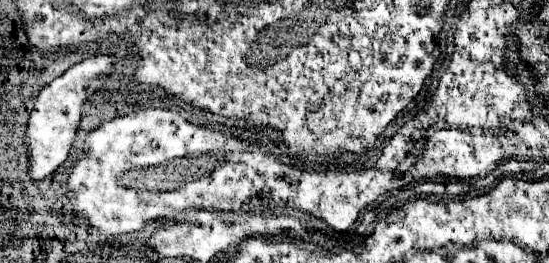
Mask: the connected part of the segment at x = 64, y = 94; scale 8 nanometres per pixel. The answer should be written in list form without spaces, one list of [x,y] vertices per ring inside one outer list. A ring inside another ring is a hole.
[[[108,55],[90,57],[90,59],[70,67],[66,73],[56,77],[52,83],[48,83],[38,93],[38,97],[34,101],[34,109],[28,119],[28,129],[24,135],[24,147],[28,149],[28,157],[30,157],[28,175],[32,181],[40,181],[40,179],[48,177],[50,173],[56,171],[56,167],[60,167],[66,161],[68,151],[76,137],[76,129],[80,125],[82,105],[86,103],[88,97],[92,97],[96,93],[98,87],[102,87],[104,75],[100,75],[100,73],[106,67],[110,67],[112,61],[114,61],[114,57],[108,57]]]

